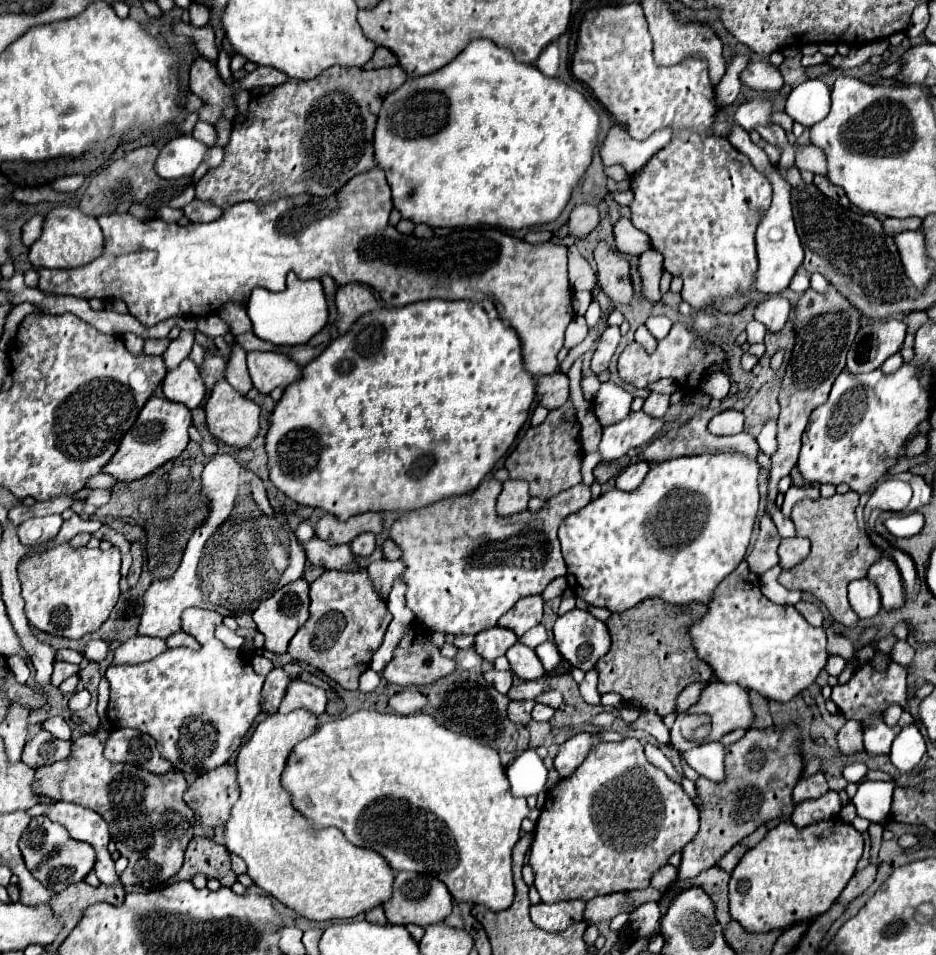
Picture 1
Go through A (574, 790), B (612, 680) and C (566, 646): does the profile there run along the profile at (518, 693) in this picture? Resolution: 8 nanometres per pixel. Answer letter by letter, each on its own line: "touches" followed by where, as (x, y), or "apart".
A: apart
B: apart
C: apart

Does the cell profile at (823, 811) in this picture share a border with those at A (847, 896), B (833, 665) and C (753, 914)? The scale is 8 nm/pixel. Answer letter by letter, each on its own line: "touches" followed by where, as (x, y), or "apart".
A: apart
B: apart
C: touches (812, 823)

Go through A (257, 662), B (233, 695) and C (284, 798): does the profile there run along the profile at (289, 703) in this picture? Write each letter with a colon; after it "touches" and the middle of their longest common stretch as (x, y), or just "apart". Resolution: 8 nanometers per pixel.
A: apart
B: apart
C: touches (299, 708)

